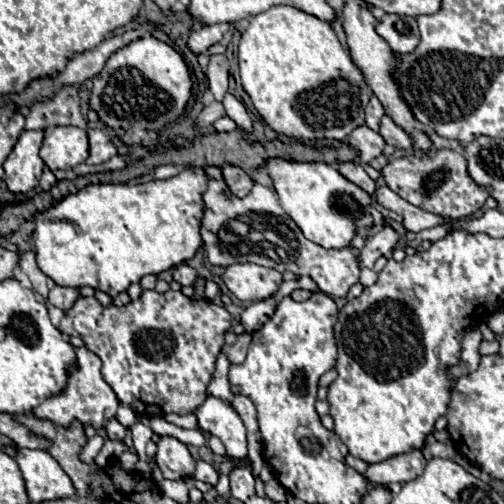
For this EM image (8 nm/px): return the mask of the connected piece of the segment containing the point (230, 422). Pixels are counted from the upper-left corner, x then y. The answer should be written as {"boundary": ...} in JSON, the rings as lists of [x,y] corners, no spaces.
{"boundary":[[[208,396],[204,404],[196,410],[196,418],[204,432],[210,432],[222,440],[228,456],[234,458],[248,456],[246,428],[230,404],[222,402],[220,398]]]}

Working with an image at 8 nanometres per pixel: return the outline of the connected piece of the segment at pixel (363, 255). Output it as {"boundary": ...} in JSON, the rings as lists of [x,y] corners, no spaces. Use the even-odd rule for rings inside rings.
{"boundary":[[[386,226],[384,230],[380,230],[378,234],[370,236],[364,244],[364,248],[360,250],[360,254],[356,256],[358,264],[360,266],[366,266],[366,268],[372,268],[376,258],[380,256],[386,256],[386,258],[392,258],[392,250],[398,242],[398,232],[390,226]]]}

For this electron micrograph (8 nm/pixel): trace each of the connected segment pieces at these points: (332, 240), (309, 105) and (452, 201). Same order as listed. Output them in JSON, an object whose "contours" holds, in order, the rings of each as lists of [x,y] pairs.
{"contours":[[[[268,158],[266,160],[268,176],[272,178],[274,190],[280,198],[282,208],[292,216],[292,220],[298,224],[302,234],[324,246],[324,248],[344,248],[350,244],[350,240],[356,236],[356,224],[346,212],[346,206],[336,204],[338,198],[352,198],[362,206],[372,204],[370,194],[366,194],[362,188],[340,176],[336,168],[324,162],[296,162],[290,158]]],[[[278,4],[270,10],[252,16],[238,44],[238,62],[242,86],[252,98],[254,108],[262,120],[278,134],[300,138],[304,142],[316,140],[346,140],[348,134],[364,124],[364,110],[372,90],[364,82],[362,72],[342,48],[332,26],[316,16],[310,16],[294,6]]],[[[436,150],[434,154],[398,158],[382,168],[382,176],[386,180],[386,186],[394,190],[400,198],[442,218],[462,218],[474,214],[478,208],[484,206],[492,192],[492,188],[480,188],[468,176],[464,154],[456,150]]]]}

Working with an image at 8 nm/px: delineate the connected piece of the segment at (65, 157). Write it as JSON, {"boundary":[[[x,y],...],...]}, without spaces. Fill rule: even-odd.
{"boundary":[[[54,126],[46,130],[40,158],[54,170],[70,170],[88,158],[88,136],[86,130],[76,126]]]}

